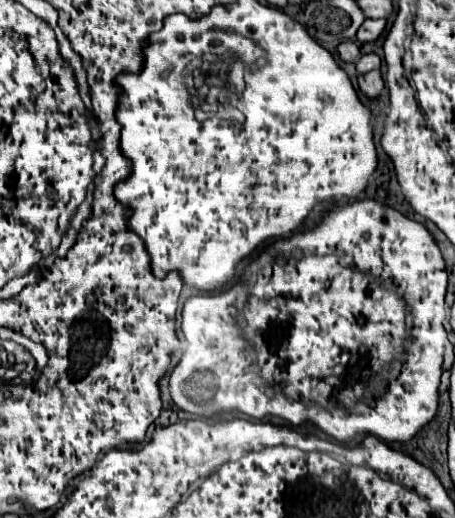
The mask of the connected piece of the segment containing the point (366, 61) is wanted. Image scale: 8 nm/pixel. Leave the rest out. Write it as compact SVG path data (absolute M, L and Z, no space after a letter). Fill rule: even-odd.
M371 52L371 54L365 54L365 56L359 58L359 62L357 62L357 72L359 72L359 74L365 74L365 72L371 72L371 70L377 70L379 66L381 66L379 56Z

